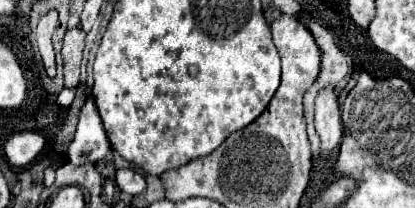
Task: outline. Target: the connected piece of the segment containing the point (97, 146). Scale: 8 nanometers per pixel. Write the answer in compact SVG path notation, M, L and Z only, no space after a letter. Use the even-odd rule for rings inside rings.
M89 96L81 108L75 136L67 146L67 162L73 166L99 162L109 152L109 148L111 144L97 112L95 100L93 96Z

